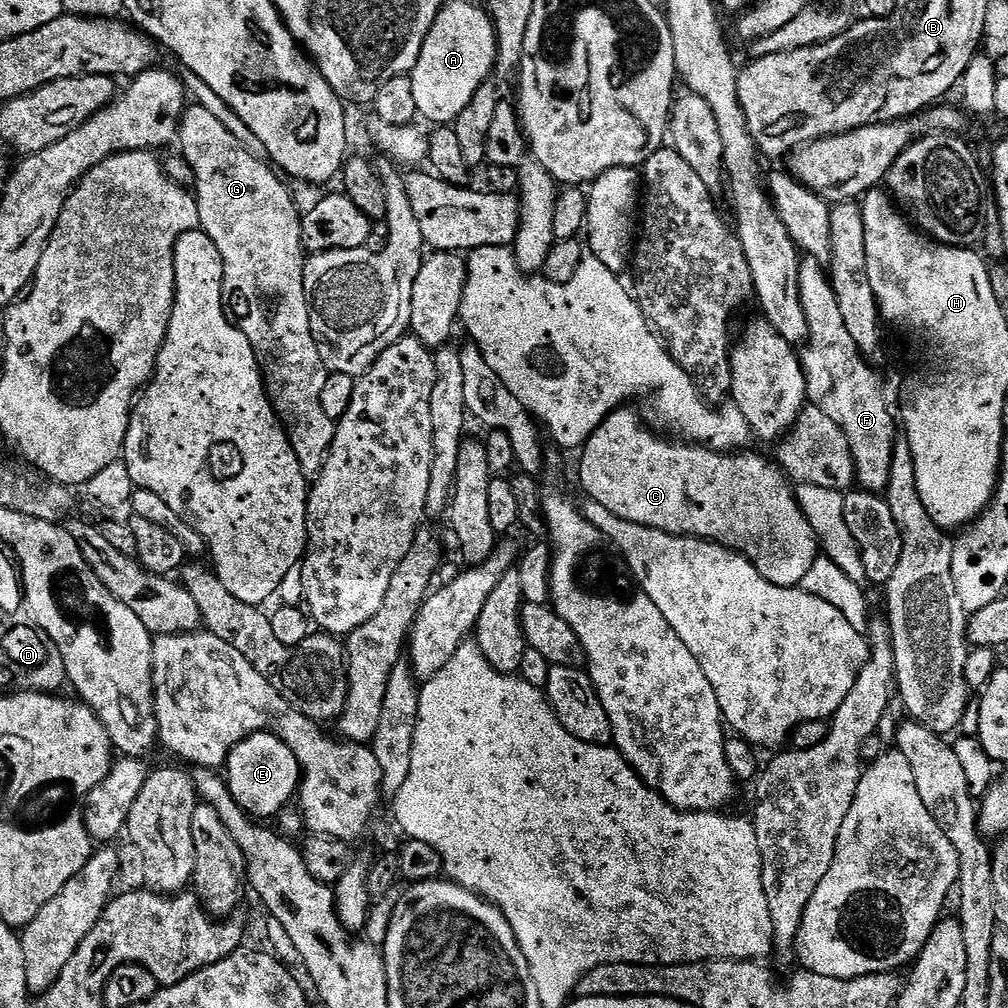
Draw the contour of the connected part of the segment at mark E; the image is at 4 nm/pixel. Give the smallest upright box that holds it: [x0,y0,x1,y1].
[226,732,302,818]

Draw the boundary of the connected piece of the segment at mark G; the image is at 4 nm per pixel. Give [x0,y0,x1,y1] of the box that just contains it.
[179,106,337,478]

